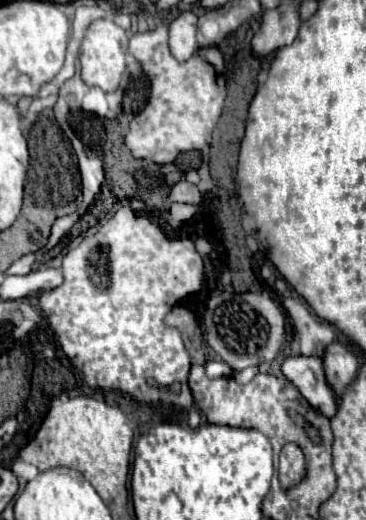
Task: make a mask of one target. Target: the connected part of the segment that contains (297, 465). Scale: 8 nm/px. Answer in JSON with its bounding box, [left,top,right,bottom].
[279,444,307,488]

